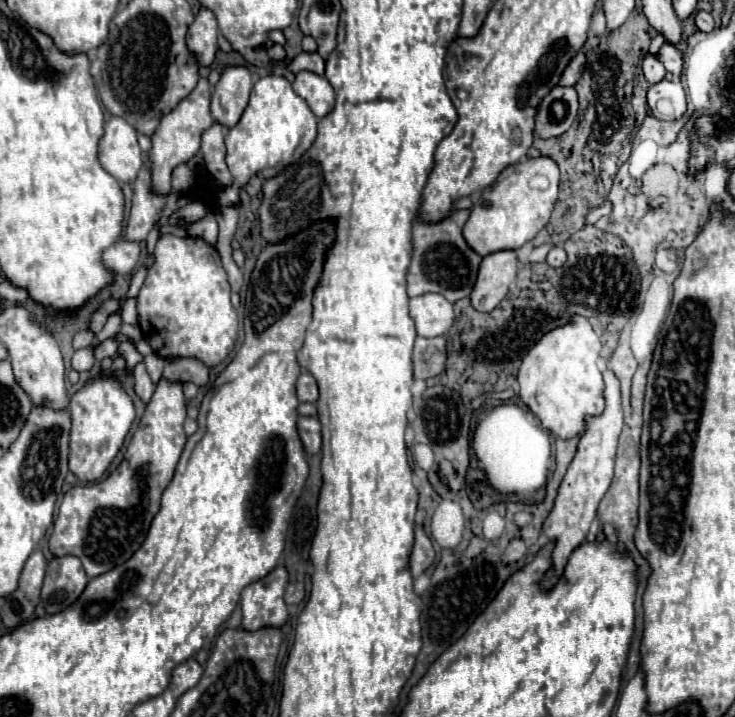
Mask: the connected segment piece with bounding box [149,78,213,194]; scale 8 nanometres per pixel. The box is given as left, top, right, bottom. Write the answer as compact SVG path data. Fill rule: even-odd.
M199 78L199 84L195 86L195 90L185 100L181 100L169 114L165 114L161 118L157 132L151 136L153 148L149 152L151 162L153 162L153 190L155 192L169 194L171 192L171 170L177 164L187 162L189 158L193 158L199 152L203 130L213 126L213 118L209 112L209 98L211 98L209 80Z

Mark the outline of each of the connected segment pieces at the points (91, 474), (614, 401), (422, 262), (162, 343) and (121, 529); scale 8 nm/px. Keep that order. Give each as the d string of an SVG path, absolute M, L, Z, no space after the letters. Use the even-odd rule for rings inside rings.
M97 378L71 398L69 412L73 422L69 438L69 470L81 482L95 482L105 474L123 446L123 440L135 420L133 402L115 380Z
M605 370L603 372L603 380L605 380L605 400L607 400L607 408L601 416L593 416L587 420L587 430L579 440L579 450L577 456L573 458L557 500L555 500L555 508L551 510L551 514L547 516L545 524L543 524L543 532L547 538L555 540L555 550L553 550L553 562L555 568L547 572L543 586L551 588L557 578L561 576L569 554L587 538L589 526L597 514L597 506L603 498L603 494L607 492L611 478L613 478L613 462L615 462L615 450L617 450L617 438L621 434L621 426L623 426L623 412L621 412L621 392L619 392L619 380L615 378L613 372Z
M455 210L449 218L445 218L439 224L425 224L419 220L413 222L413 254L411 254L411 264L407 268L409 298L429 292L445 296L451 304L455 304L461 298L469 298L483 256L475 254L475 250L467 246L461 234L467 218L469 210Z
M164 234L157 240L154 249L155 262L149 268L149 274L137 296L137 312L139 312L139 328L153 348L153 352L165 360L173 358L197 358L207 368L221 364L231 350L235 348L239 320L237 312L231 306L231 286L227 282L227 274L221 266L219 252L201 238L187 236L176 237Z
M161 378L119 468L109 478L91 486L73 486L63 496L49 538L49 550L55 556L77 556L89 578L105 574L133 556L143 544L153 516L159 512L161 494L171 482L173 470L185 448L185 416L183 384L171 384Z

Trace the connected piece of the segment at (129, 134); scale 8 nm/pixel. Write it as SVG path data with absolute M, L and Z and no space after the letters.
M119 116L105 122L105 136L99 142L101 166L121 182L133 182L143 166L137 132Z

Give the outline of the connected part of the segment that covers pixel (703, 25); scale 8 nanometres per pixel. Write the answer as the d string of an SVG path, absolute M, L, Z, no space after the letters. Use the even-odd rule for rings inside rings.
M697 12L695 14L695 24L699 26L701 32L713 32L713 28L715 28L715 20L709 12Z

